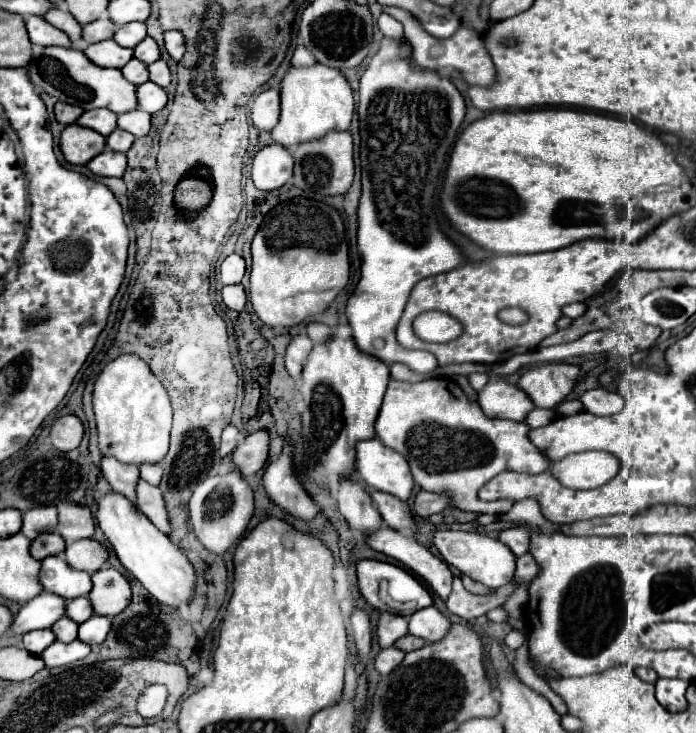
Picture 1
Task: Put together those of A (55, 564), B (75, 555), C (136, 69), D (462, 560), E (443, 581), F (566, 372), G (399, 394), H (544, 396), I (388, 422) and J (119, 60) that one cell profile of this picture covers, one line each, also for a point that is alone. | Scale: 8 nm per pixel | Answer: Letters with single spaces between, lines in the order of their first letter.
A
B
C
D
E
F H
G I
J

